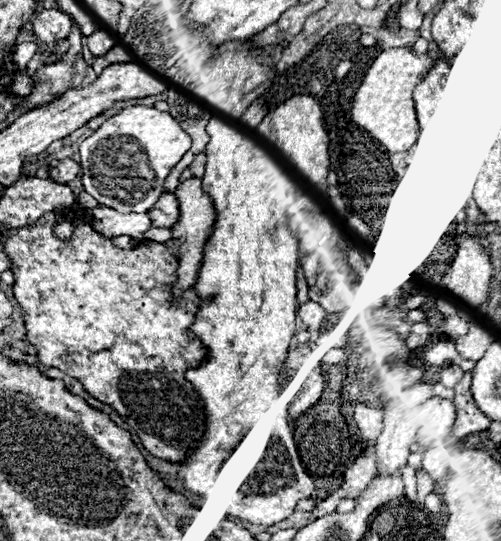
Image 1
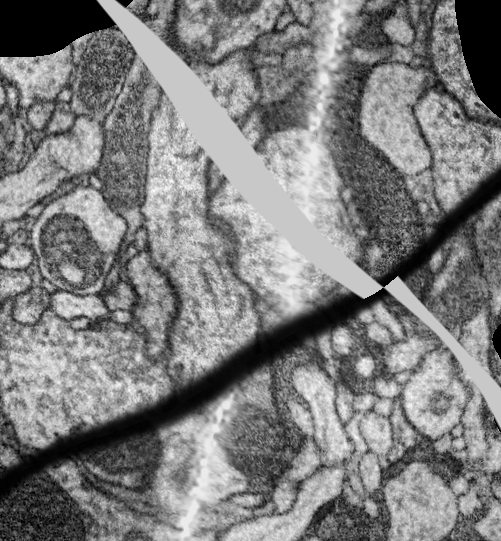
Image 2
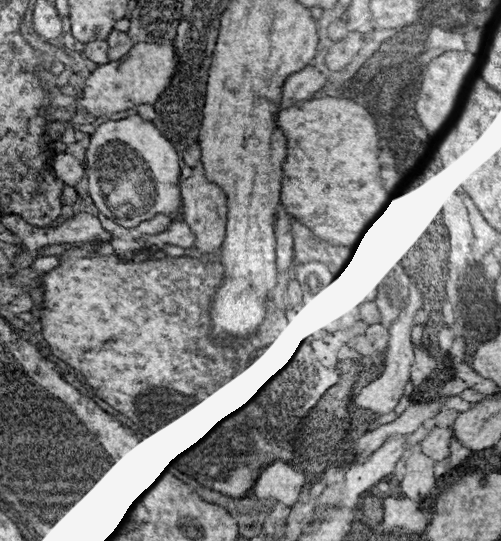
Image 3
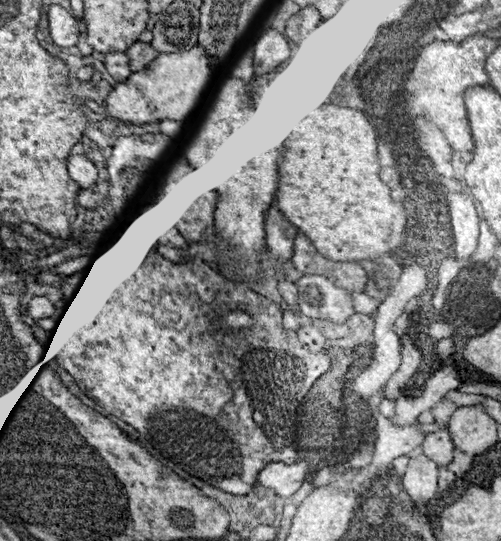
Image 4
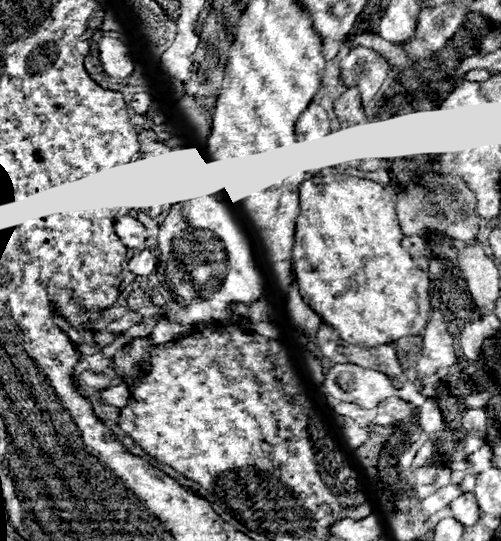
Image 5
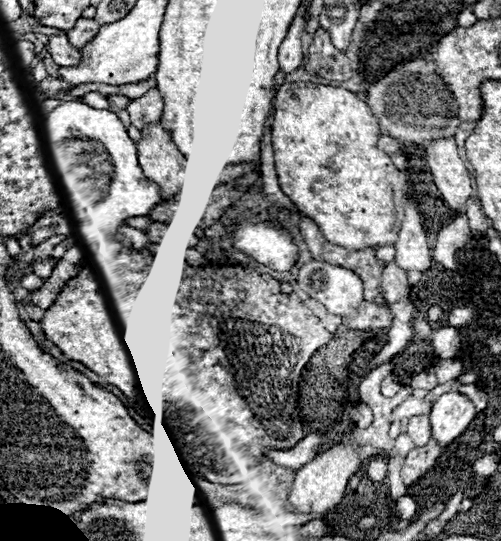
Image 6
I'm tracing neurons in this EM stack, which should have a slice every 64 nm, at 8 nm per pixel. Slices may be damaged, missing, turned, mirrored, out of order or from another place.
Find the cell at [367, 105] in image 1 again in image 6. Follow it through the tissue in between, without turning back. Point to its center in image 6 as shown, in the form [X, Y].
[468, 57]

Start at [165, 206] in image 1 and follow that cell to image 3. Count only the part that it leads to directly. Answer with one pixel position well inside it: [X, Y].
[179, 233]

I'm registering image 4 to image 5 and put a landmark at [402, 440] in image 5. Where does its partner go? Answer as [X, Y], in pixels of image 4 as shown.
[373, 367]

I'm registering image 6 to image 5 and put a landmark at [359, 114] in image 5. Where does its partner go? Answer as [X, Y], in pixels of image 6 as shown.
[331, 50]

